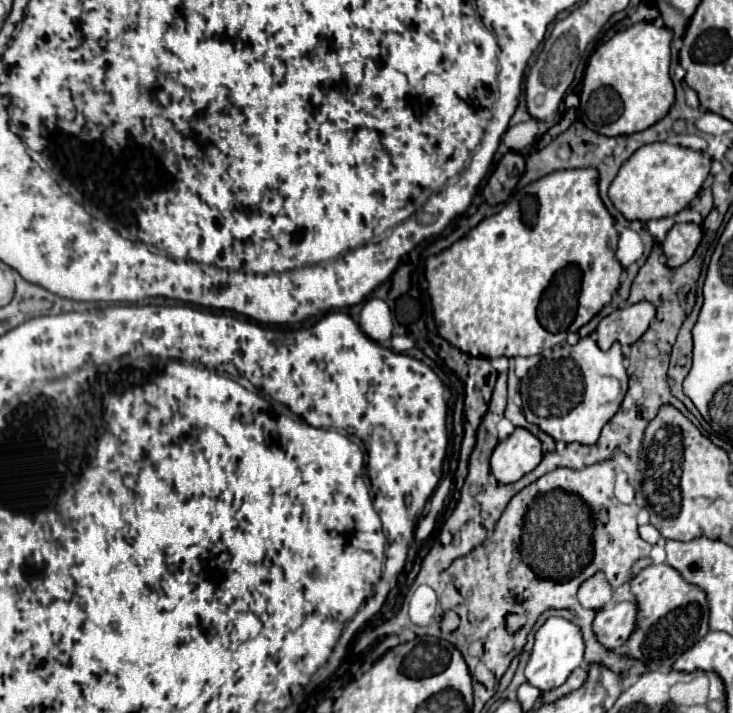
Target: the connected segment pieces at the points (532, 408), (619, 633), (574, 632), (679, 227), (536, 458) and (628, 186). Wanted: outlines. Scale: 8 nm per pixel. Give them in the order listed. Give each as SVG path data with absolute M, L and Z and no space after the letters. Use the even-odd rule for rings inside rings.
M591 336L581 338L575 346L561 344L551 348L549 356L543 356L521 382L523 414L531 424L537 424L555 440L587 446L597 442L601 428L619 410L627 392L627 372L619 342L603 352Z
M617 602L601 608L593 620L593 634L607 650L619 650L633 632L637 606L633 602ZM597 628L597 630L595 630Z
M549 618L535 634L535 646L525 668L527 682L539 688L541 692L559 688L561 684L565 684L569 674L583 664L583 650L585 646L583 646L581 632L573 622L563 620L563 618Z
M695 222L675 224L661 244L663 252L667 256L667 266L677 268L677 266L685 264L695 254L701 238L703 238L703 232L701 232L699 224L695 224Z
M515 428L511 436L501 440L491 456L491 472L501 484L517 482L531 472L543 458L541 442L525 428Z
M667 142L645 144L629 158L629 162L625 162L625 166L621 166L617 178L611 182L609 198L627 220L647 222L653 218L675 216L699 194L709 170L711 158L703 152Z

